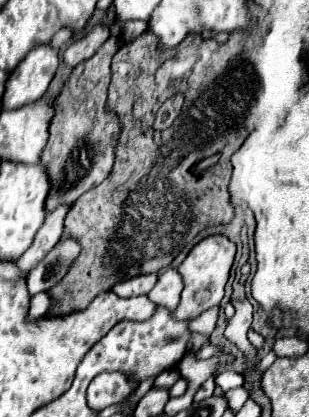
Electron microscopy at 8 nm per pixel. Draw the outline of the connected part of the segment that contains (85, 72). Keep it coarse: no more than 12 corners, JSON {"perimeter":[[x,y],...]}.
{"perimeter":[[108,39],[54,103],[42,165],[46,213],[72,205],[114,165]]}

